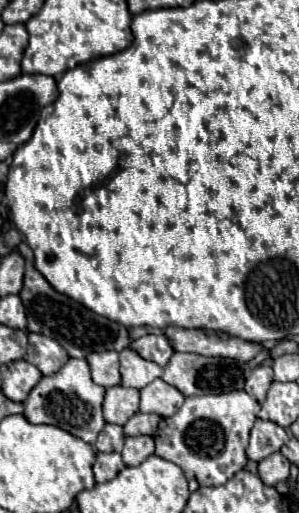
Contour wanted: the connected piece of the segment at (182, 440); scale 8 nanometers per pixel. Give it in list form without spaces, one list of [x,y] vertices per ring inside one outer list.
[[[244,390],[190,396],[174,416],[162,418],[154,434],[156,454],[178,464],[188,480],[196,478],[200,486],[220,486],[246,466],[248,458],[244,450],[258,412],[258,400],[248,396]]]

